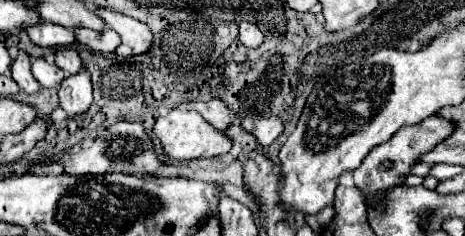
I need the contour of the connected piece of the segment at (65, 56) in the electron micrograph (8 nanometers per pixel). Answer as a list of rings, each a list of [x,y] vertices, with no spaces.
[[[74,48],[56,50],[56,64],[58,64],[60,70],[64,70],[66,76],[78,74],[84,68],[84,64],[82,64],[82,60],[80,60],[80,56],[78,56],[78,52]]]

